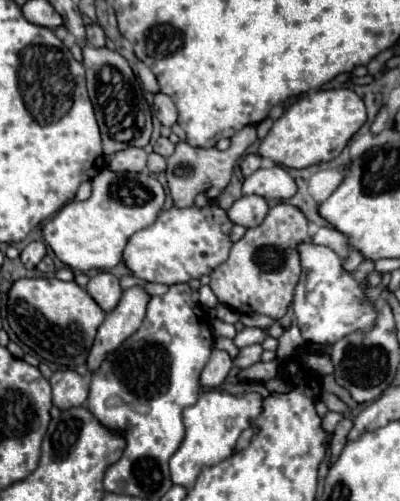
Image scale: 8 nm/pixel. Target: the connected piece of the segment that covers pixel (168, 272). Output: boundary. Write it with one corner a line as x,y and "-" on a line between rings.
214,200
206,206
190,206
190,208
170,208
162,210
158,220
138,230
124,250
124,262
134,272
136,278
158,282
158,284
180,284
190,282
192,278
200,278
210,274
218,264
222,264
232,248
230,230
232,222
226,216
226,210

